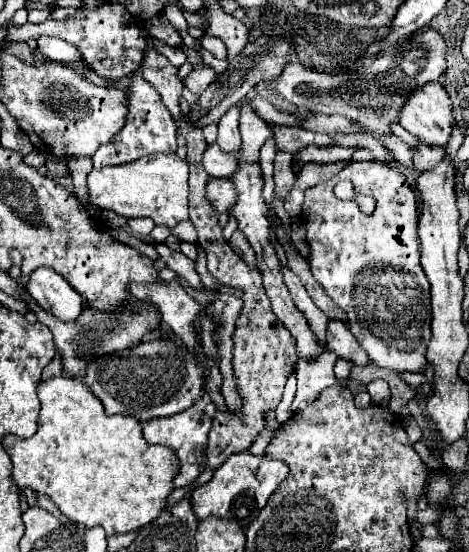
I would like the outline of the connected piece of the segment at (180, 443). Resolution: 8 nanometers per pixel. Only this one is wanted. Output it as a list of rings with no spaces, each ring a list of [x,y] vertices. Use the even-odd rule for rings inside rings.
[[[190,407],[182,413],[176,413],[172,417],[160,417],[160,419],[150,419],[144,423],[144,439],[152,445],[166,445],[176,451],[180,459],[180,473],[174,479],[176,487],[190,487],[196,477],[204,471],[206,467],[206,443],[208,443],[208,431],[212,427],[212,419],[200,409],[200,407]]]

